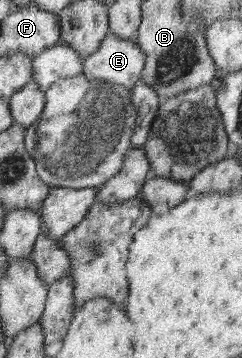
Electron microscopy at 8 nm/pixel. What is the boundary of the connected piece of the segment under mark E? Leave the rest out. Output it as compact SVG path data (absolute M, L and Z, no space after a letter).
M109 32L99 50L85 58L83 74L132 89L143 76L146 64L147 52L139 42Z

